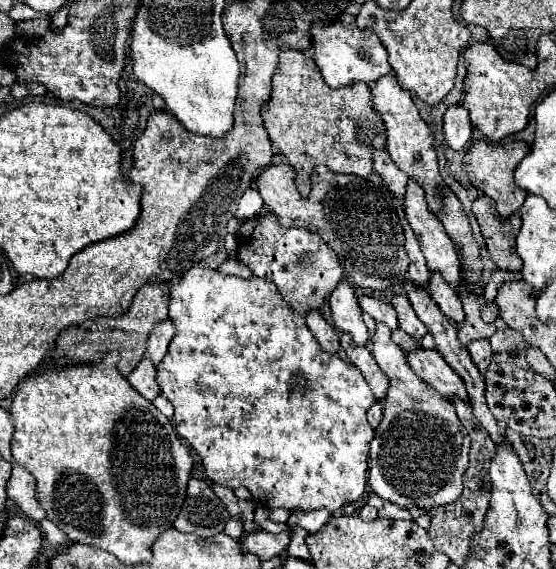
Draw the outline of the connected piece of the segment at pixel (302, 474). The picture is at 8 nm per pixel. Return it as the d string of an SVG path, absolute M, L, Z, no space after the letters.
M201 265L191 267L179 283L173 283L171 289L171 303L169 303L169 317L177 325L177 333L173 341L169 343L169 351L163 357L163 361L157 367L157 381L161 385L161 393L169 397L169 401L175 407L173 423L177 433L197 451L205 465L205 473L211 481L225 485L229 489L247 487L255 499L259 499L261 505L275 509L327 509L329 513L335 513L345 503L357 501L365 493L367 485L367 459L369 459L369 443L375 435L373 427L367 423L367 409L375 403L373 391L369 389L365 377L347 361L343 361L339 355L327 353L319 347L317 339L311 335L311 331L305 325L305 317L291 311L289 305L285 305L283 297L279 295L279 289L273 285L273 281L265 281L259 277L241 279L233 275L223 275L215 269L207 269Z

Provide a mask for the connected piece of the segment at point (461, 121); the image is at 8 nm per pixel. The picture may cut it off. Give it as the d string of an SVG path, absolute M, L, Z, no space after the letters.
M461 105L449 107L443 115L443 135L447 147L453 151L461 151L469 139L471 139L471 121L469 121L469 111L463 109Z

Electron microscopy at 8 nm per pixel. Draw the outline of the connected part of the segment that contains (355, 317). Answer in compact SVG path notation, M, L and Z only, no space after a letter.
M341 279L329 295L329 307L335 327L339 331L347 331L357 345L367 345L367 327L357 305L355 287L347 279Z

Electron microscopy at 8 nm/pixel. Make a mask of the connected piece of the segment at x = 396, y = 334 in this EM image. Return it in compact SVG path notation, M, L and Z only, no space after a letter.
M393 329L391 331L391 337L393 337L393 341L403 349L403 351L409 351L409 349L415 349L419 343L413 339L413 337L409 337L409 335L405 335L401 329Z

